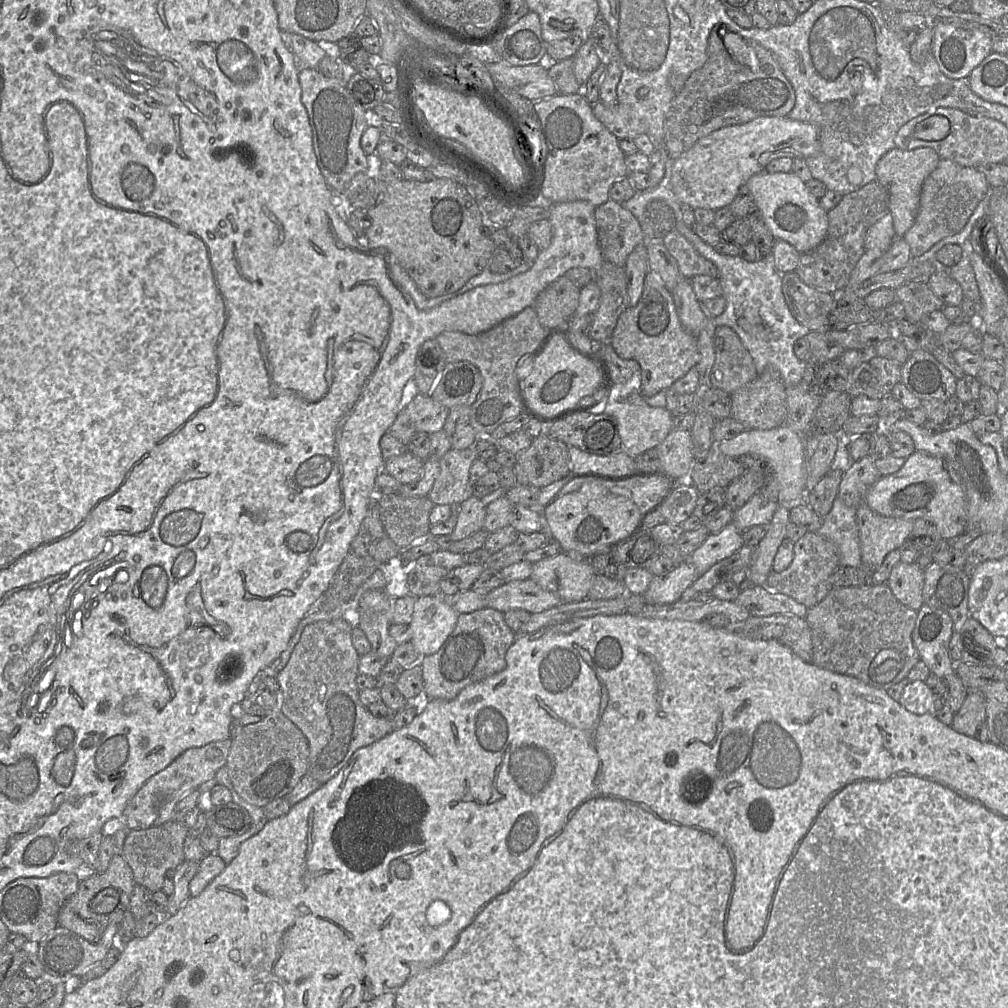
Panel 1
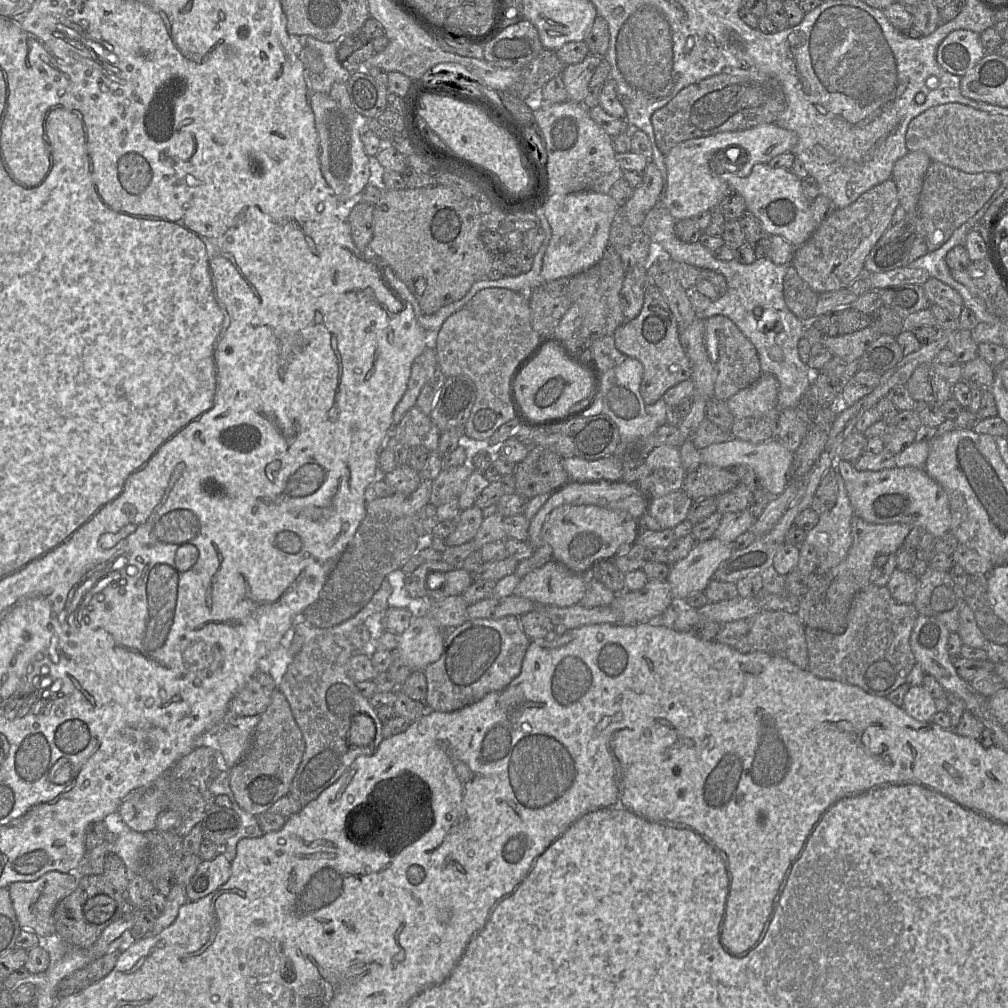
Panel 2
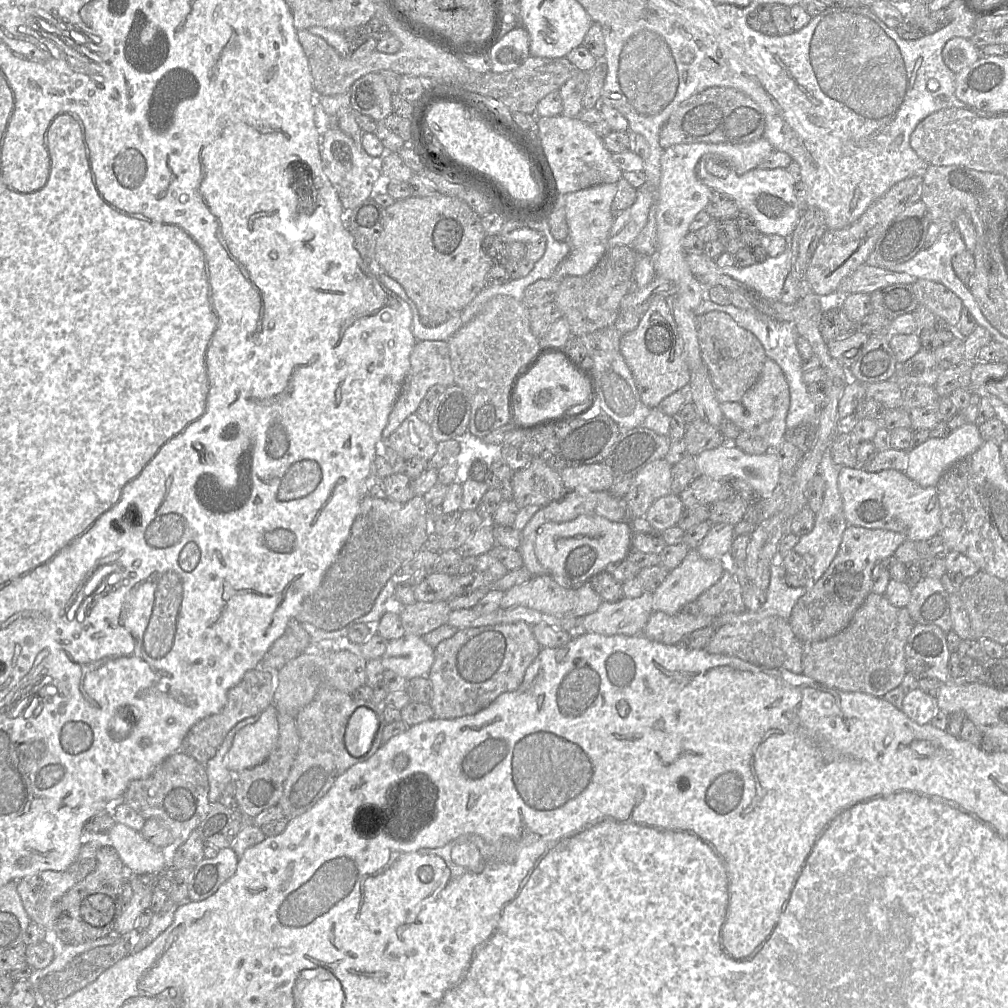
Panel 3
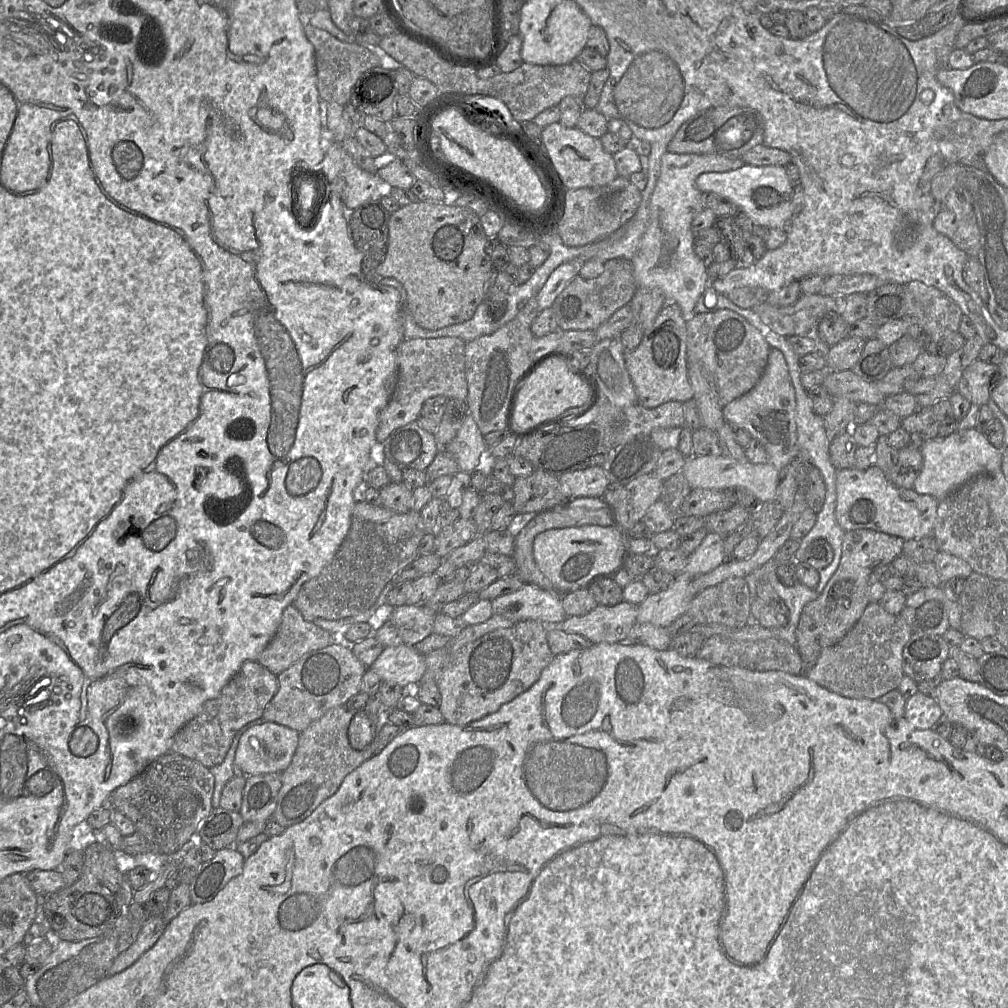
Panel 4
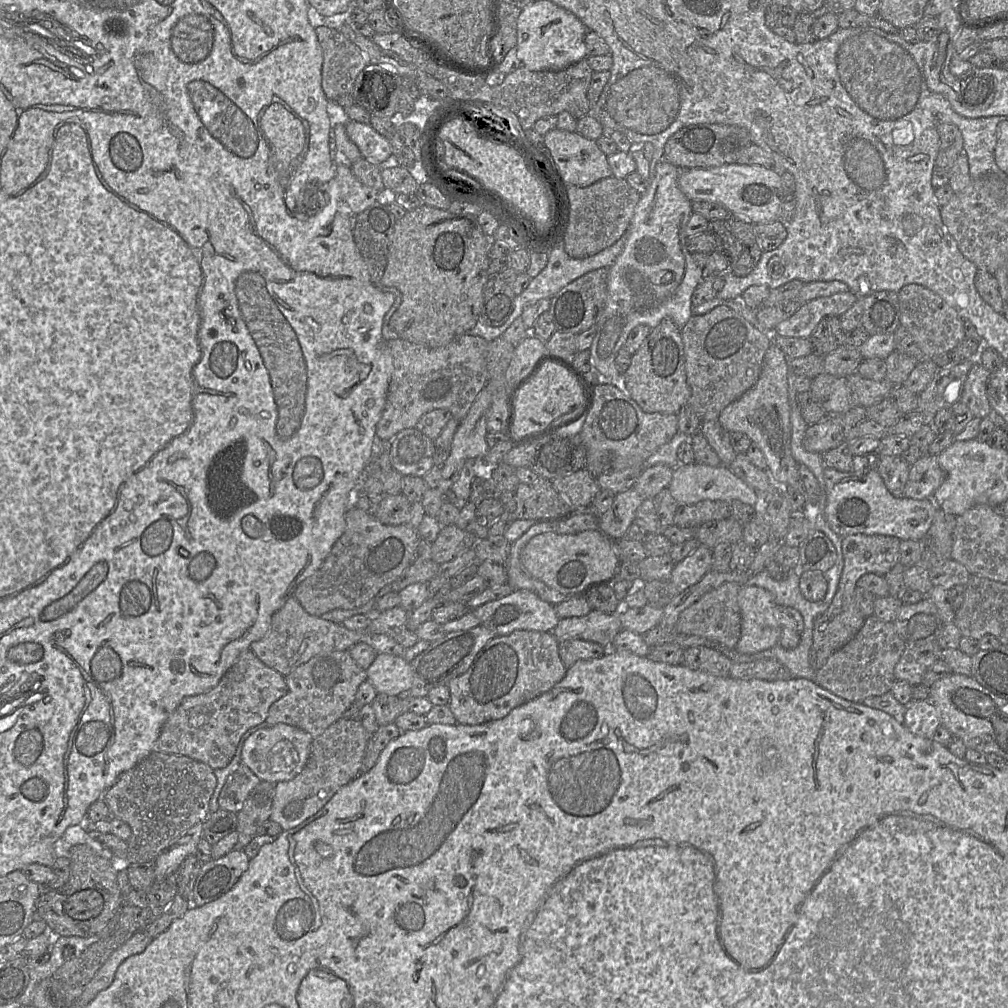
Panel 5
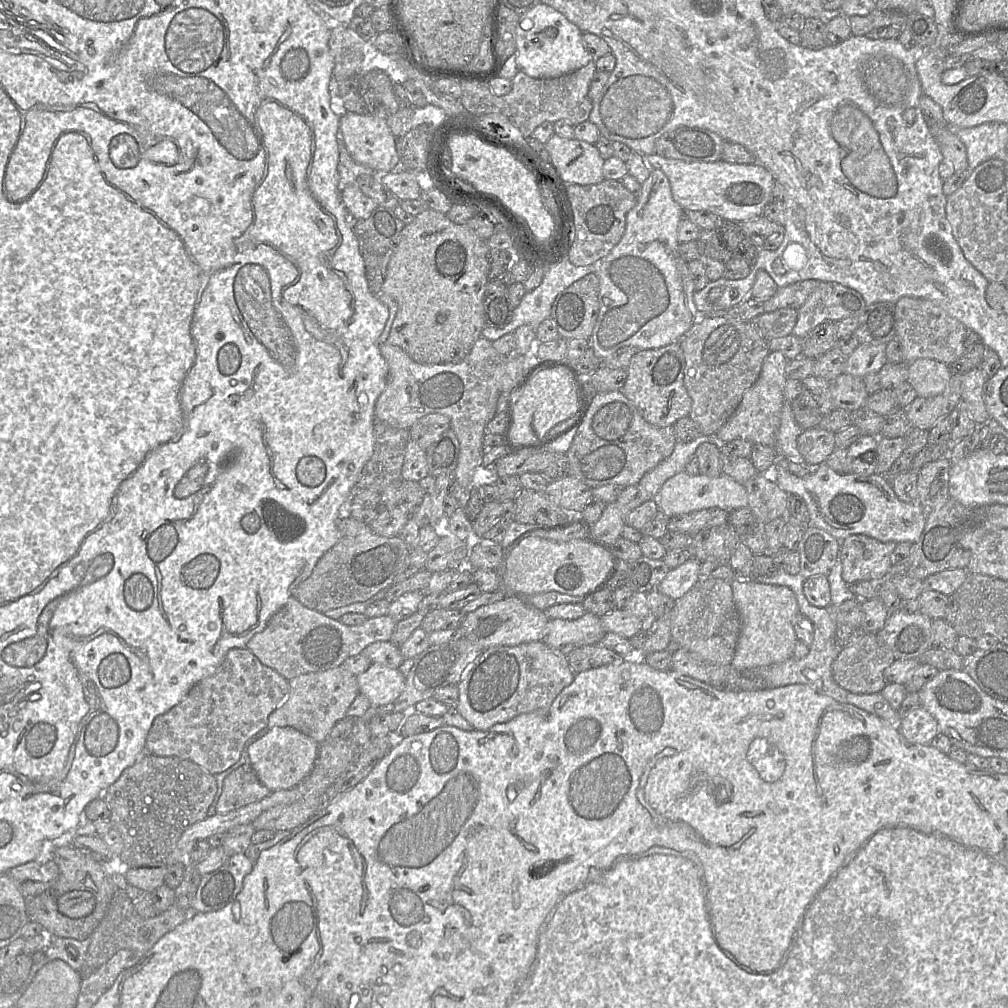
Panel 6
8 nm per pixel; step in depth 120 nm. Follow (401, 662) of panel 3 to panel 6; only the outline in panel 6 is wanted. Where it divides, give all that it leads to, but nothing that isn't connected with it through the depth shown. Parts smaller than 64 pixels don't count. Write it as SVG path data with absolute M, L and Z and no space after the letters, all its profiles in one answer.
M378 663L356 676L359 692L371 702L371 706L382 706L394 701L405 689L406 677L398 668Z

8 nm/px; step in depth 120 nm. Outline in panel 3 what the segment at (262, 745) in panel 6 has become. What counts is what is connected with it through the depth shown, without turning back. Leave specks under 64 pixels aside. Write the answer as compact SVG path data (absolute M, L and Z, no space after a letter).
M274 705L268 706L254 724L247 725L239 730L233 739L232 745L226 754L226 766L232 773L239 773L263 763L275 749L279 735L277 721L278 712Z

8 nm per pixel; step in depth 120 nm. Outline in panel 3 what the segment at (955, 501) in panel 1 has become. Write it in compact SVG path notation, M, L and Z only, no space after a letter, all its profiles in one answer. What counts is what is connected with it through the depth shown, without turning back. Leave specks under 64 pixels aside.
M843 466L839 468L838 489L848 526L891 530L912 541L924 541L940 532L941 511L936 486L922 487L905 472L894 469L870 472L861 466Z

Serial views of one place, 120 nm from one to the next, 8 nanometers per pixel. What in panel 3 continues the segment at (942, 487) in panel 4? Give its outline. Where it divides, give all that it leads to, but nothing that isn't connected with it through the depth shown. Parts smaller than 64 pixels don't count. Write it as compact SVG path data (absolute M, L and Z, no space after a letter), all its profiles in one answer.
M966 423L944 437L929 437L925 442L908 451L905 474L922 487L936 486L948 468L975 452L984 441L976 423Z

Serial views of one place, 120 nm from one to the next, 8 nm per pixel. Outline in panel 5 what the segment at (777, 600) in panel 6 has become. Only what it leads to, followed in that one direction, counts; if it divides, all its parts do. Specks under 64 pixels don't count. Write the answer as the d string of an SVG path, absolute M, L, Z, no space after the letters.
M742 585L738 604L741 614L741 635L735 647L738 653L750 655L780 643L782 627L774 616L777 604L770 592Z

